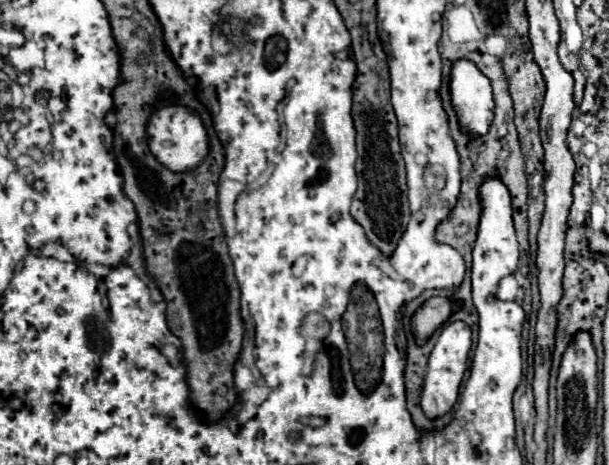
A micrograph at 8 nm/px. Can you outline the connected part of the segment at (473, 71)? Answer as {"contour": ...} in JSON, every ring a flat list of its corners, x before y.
{"contour":[[460,58,460,60,452,62,450,100,452,100,452,108,456,112,456,118,458,118,460,132,464,132,470,138,484,136,486,128,490,128,490,120,494,120,494,98,490,92,490,80,486,80,486,76,482,76,480,68,472,60]]}

